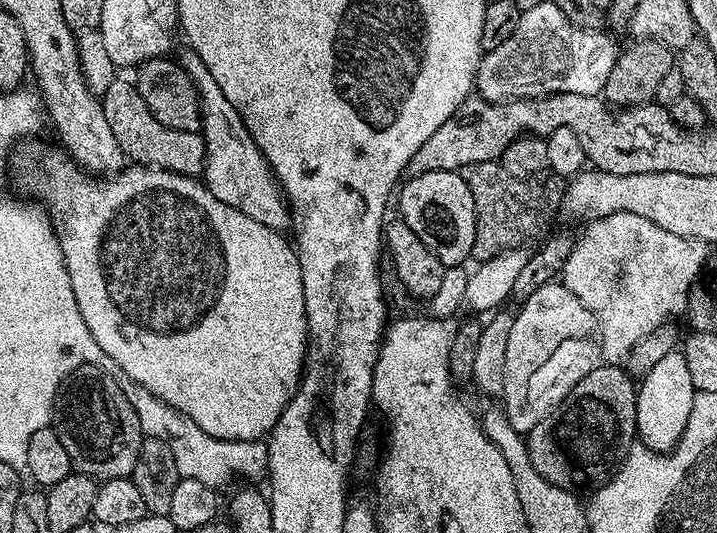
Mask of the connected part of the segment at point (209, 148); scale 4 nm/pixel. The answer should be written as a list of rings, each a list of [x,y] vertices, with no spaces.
[[[181,47],[178,63],[180,68],[194,82],[196,93],[200,99],[200,130],[204,138],[205,160],[202,179],[208,189],[226,206],[234,206],[234,210],[242,210],[256,222],[262,222],[267,228],[287,229],[290,224],[290,209],[287,199],[280,191],[280,184],[272,175],[266,158],[260,147],[254,142],[250,130],[242,122],[238,110],[230,106],[226,94],[222,94],[222,86],[214,82],[210,70],[206,70],[206,62],[198,58],[198,54],[190,47]]]

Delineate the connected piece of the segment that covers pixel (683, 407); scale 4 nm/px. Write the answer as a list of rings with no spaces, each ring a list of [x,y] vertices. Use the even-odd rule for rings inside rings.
[[[673,350],[654,364],[642,376],[636,394],[635,435],[648,447],[652,454],[668,454],[687,433],[688,419],[692,416],[692,403],[697,390],[690,382],[690,370],[686,367],[683,351]]]

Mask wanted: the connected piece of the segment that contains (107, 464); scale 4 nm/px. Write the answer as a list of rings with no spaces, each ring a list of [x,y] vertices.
[[[85,366],[71,372],[56,391],[56,399],[52,402],[50,413],[51,427],[55,428],[58,438],[62,438],[62,446],[66,446],[66,454],[70,454],[73,469],[81,476],[91,476],[97,482],[131,477],[134,466],[140,457],[140,448],[144,445],[145,434],[140,428],[138,414],[134,406],[130,406],[127,391],[112,376],[99,372],[99,367]]]

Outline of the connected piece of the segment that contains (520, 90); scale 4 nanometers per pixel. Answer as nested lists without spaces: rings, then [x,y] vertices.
[[[542,2],[533,8],[523,9],[520,13],[518,30],[502,42],[502,46],[494,46],[494,50],[484,52],[480,57],[480,65],[476,67],[475,91],[483,100],[492,104],[507,104],[510,100],[533,100],[539,96],[556,94],[590,94],[603,93],[606,78],[610,78],[610,70],[614,70],[614,62],[618,55],[618,47],[603,31],[586,30],[582,26],[574,26],[558,6],[551,2]]]

